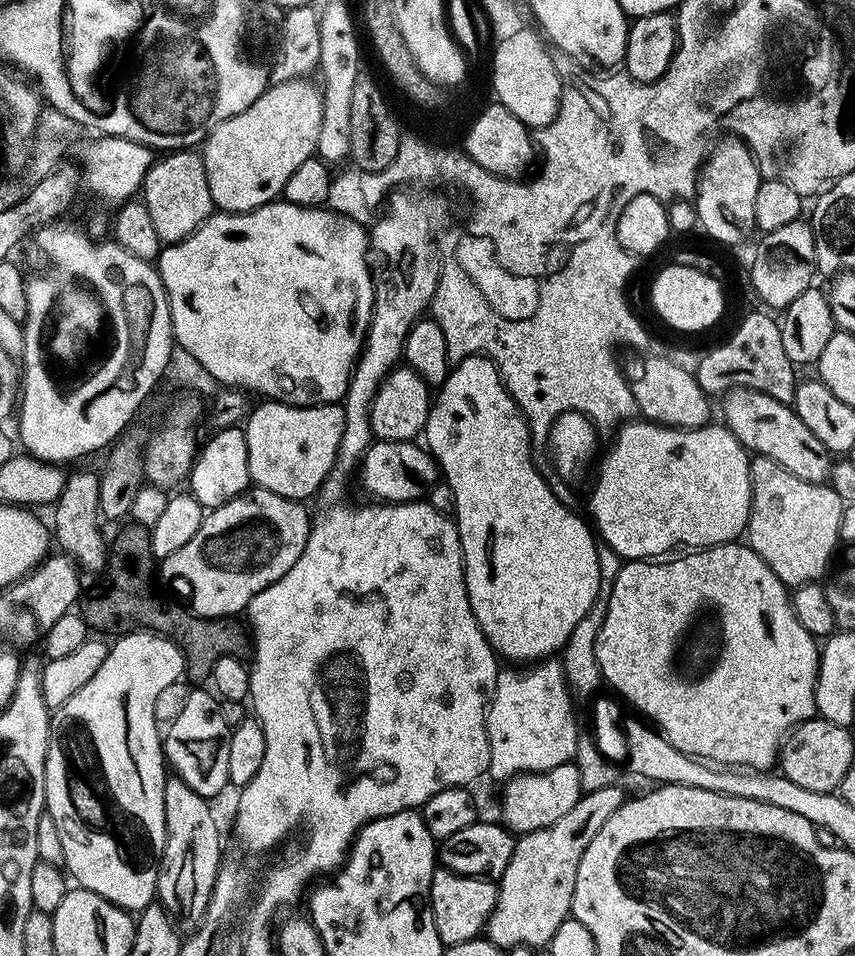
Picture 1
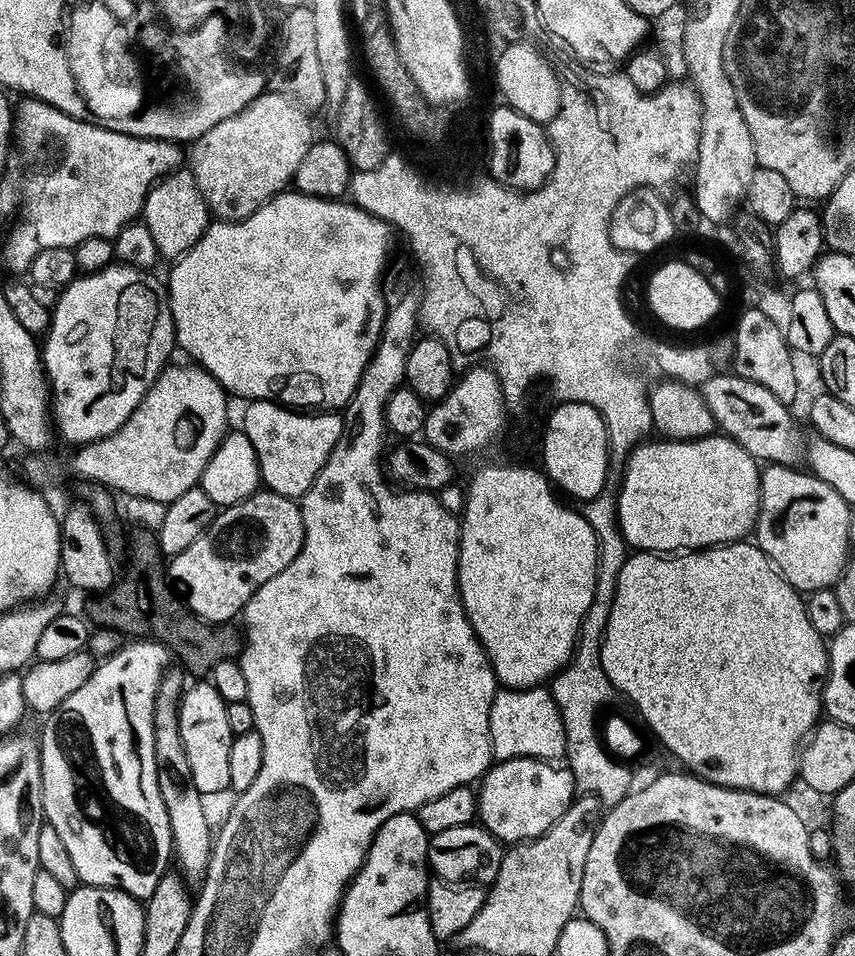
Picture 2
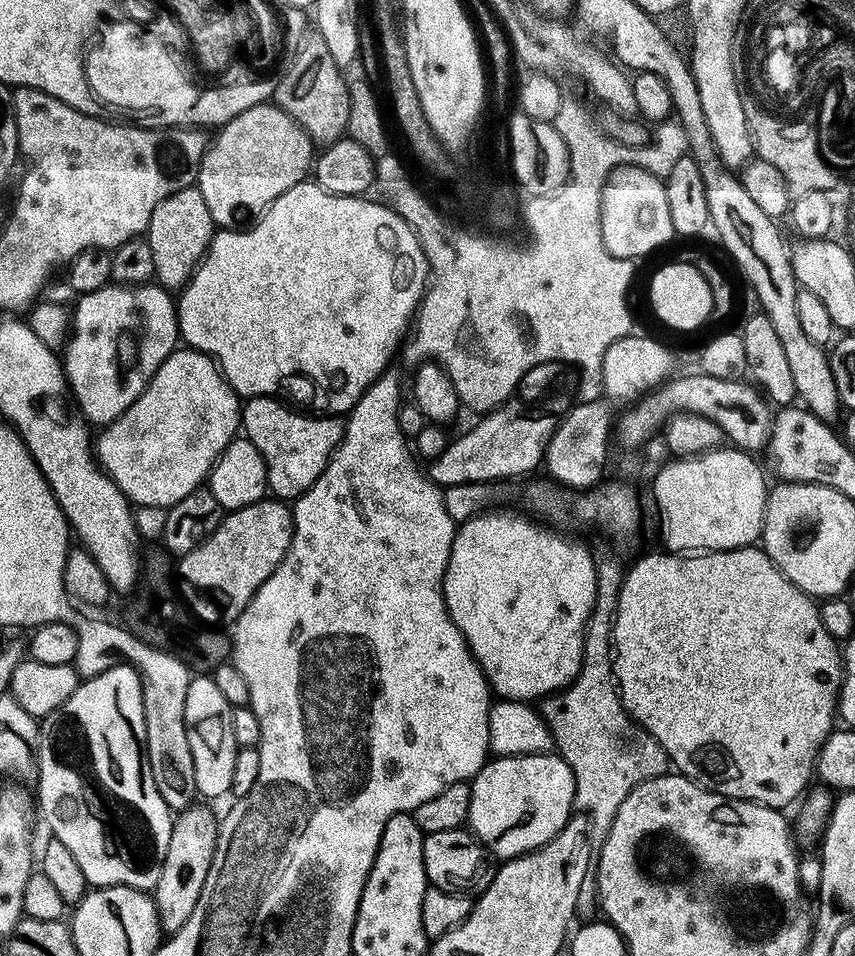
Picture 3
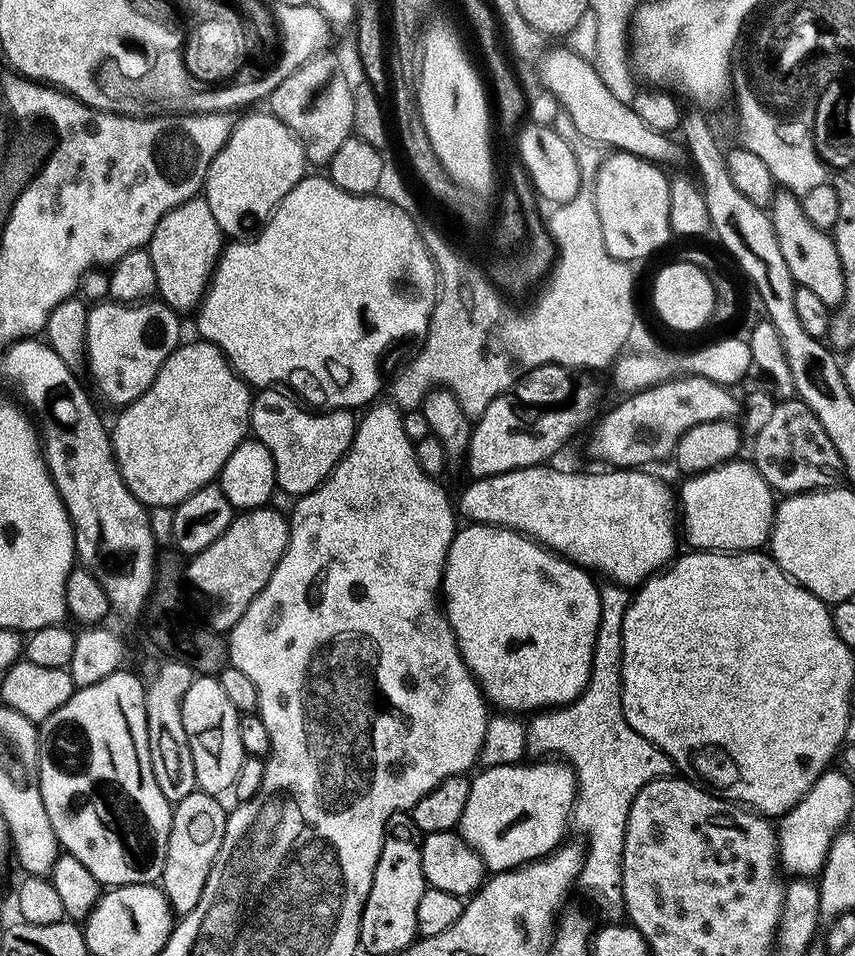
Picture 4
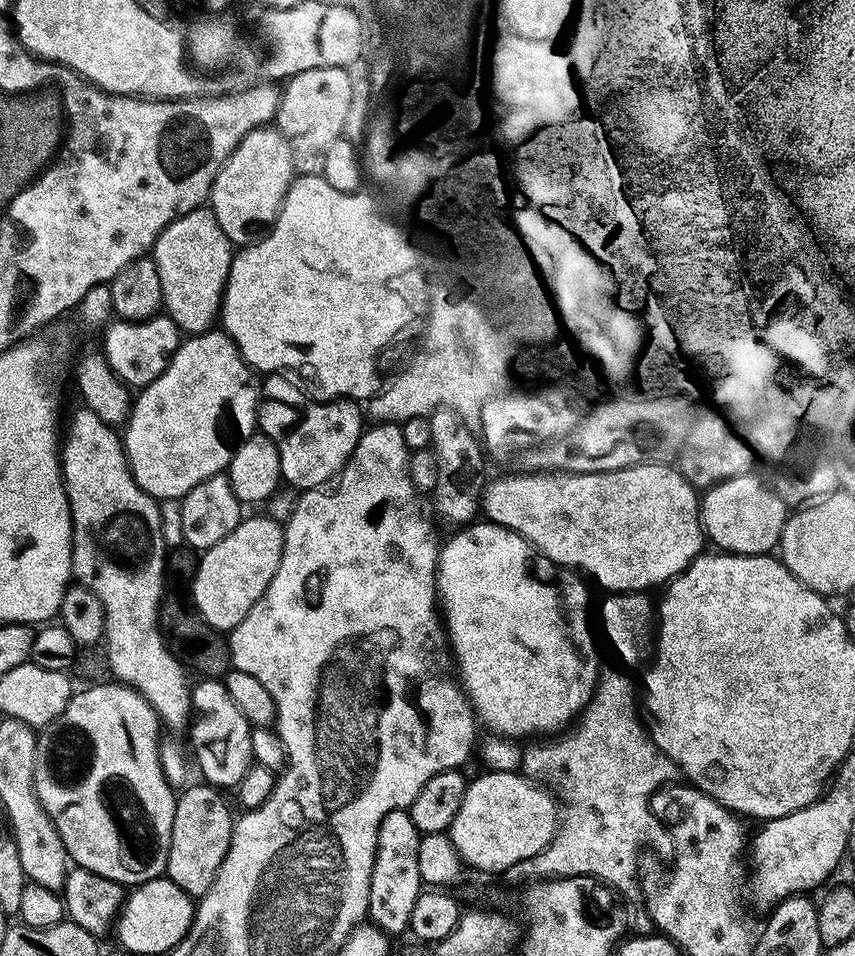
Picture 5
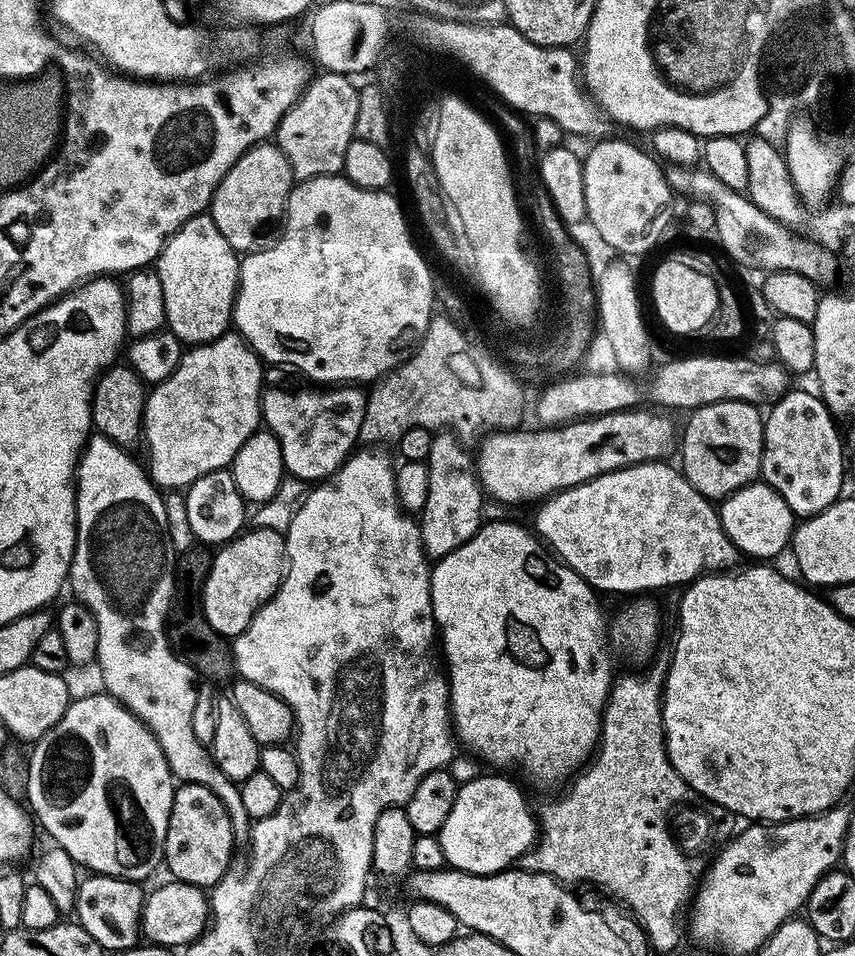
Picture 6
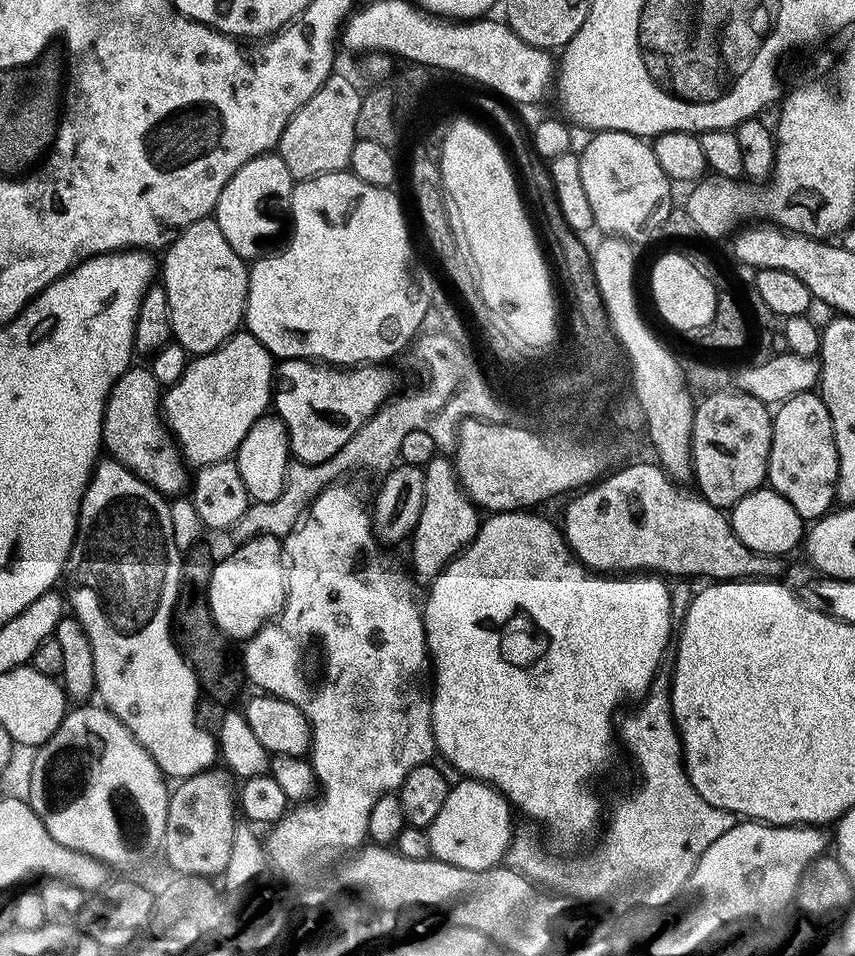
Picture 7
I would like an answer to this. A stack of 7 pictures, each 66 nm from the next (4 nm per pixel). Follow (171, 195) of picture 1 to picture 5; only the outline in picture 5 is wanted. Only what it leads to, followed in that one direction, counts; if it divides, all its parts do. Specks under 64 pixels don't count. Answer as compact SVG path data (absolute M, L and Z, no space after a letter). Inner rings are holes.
M211 207L190 210L162 230L150 256L158 266L158 282L162 282L163 311L181 333L207 332L217 323L233 255L234 245L218 226Z

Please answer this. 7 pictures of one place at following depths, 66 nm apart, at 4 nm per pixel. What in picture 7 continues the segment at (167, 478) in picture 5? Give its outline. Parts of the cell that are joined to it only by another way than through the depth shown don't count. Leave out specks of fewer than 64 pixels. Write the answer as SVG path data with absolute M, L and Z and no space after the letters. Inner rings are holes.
M247 330L235 332L227 342L213 352L195 357L184 368L178 383L171 385L162 396L162 415L166 427L174 437L185 461L192 466L218 463L235 457L246 430L258 422L258 418L269 411L274 391L274 357Z

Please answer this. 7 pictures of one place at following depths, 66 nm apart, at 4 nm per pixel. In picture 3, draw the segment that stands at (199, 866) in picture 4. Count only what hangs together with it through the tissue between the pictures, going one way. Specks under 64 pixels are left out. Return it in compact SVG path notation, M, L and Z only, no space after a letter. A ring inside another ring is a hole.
M199 804L185 809L173 819L170 850L162 866L162 878L158 878L154 889L161 933L171 934L182 930L190 914L194 914L194 906L198 906L198 898L202 898L202 886L214 858L219 833L220 820Z

